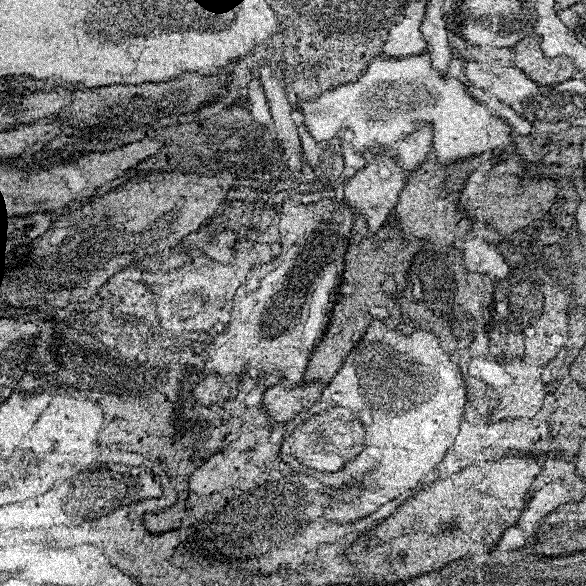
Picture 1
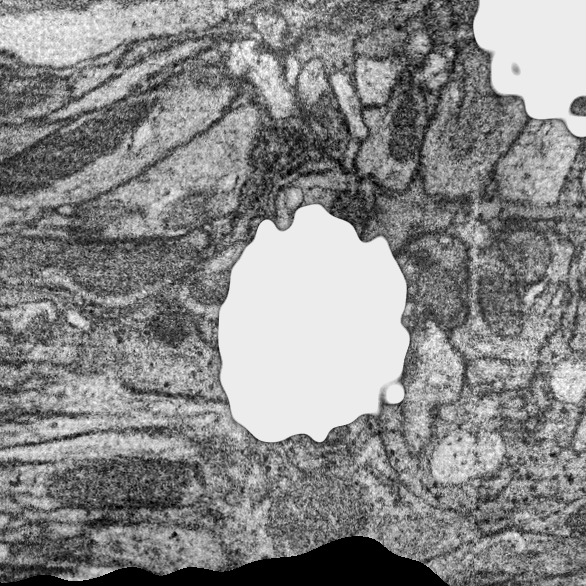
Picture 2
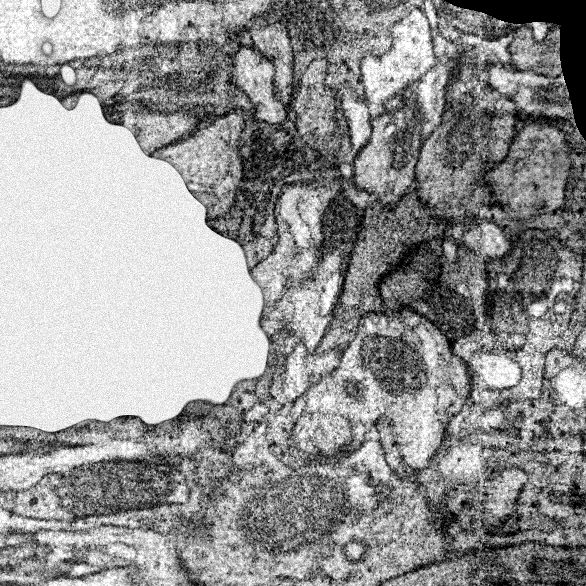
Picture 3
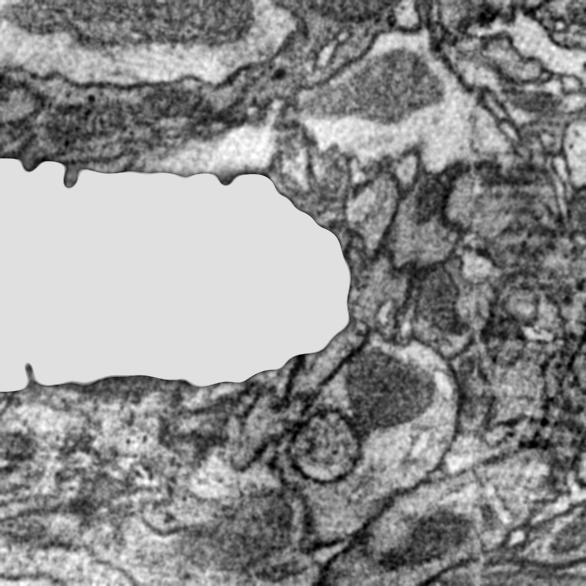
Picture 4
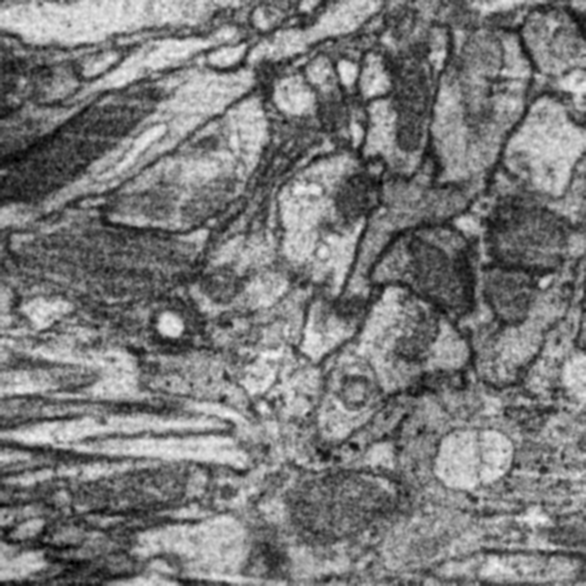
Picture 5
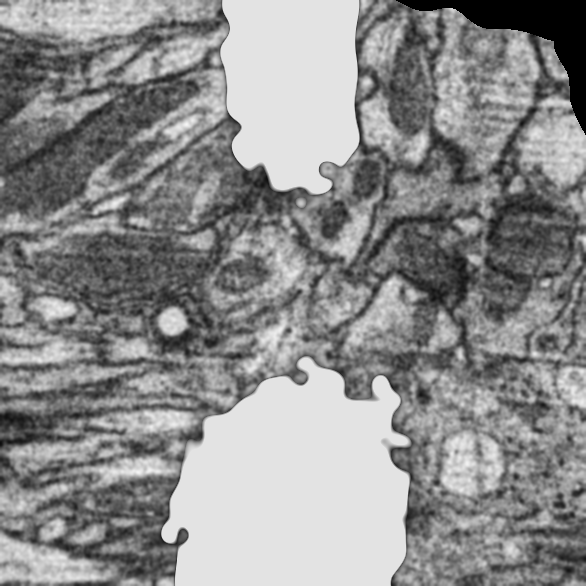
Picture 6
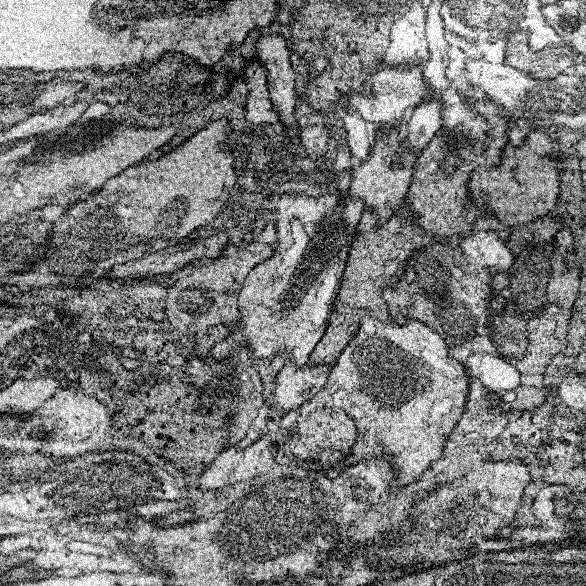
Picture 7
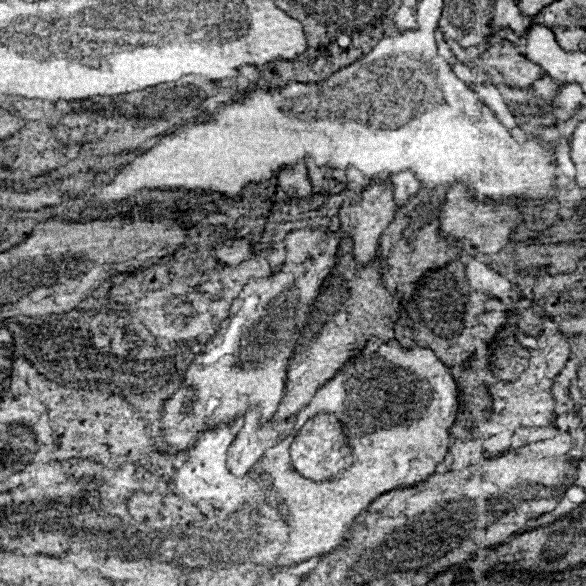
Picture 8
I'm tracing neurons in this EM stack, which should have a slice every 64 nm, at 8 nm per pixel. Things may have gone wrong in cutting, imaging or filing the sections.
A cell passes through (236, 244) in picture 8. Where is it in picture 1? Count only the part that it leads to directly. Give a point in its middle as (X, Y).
(221, 248)

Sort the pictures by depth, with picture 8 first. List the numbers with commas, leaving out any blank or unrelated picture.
8, 4, 1, 7, 3, 2, 5, 6

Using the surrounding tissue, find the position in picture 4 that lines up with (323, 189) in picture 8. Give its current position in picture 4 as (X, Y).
(325, 196)

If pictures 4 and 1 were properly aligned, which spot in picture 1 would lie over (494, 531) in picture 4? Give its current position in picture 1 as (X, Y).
(494, 528)

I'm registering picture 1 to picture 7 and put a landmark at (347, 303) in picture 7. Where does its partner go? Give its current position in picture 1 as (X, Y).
(352, 302)

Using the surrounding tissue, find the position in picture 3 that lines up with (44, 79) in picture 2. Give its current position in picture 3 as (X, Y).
(38, 70)

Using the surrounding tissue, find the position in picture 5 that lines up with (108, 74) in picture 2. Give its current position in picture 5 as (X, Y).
(101, 69)

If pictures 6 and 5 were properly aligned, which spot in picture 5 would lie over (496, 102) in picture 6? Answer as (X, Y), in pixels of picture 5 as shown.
(494, 97)

